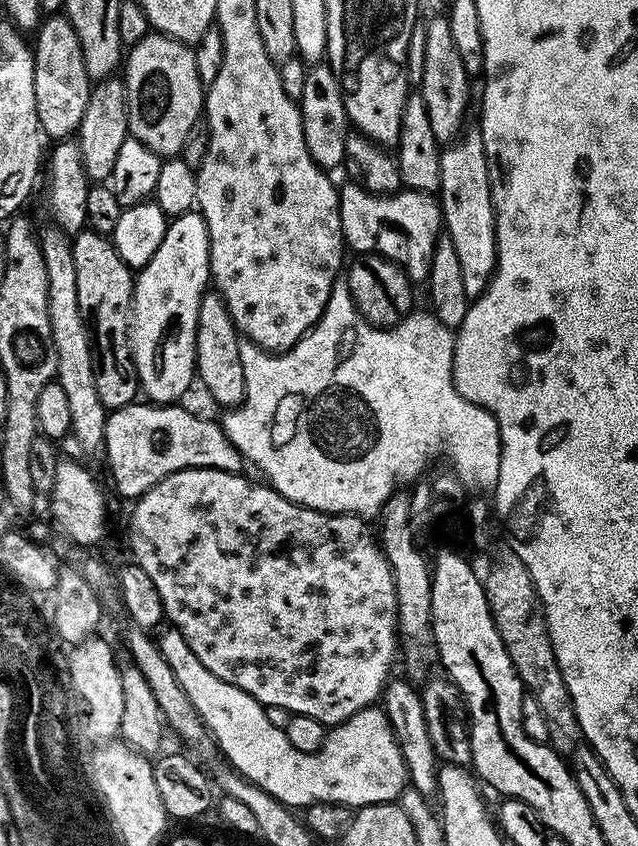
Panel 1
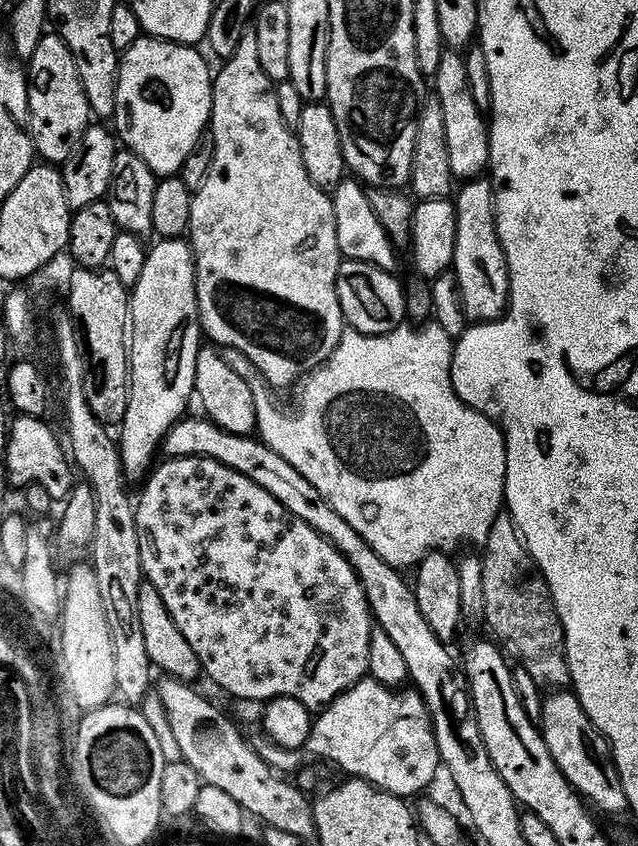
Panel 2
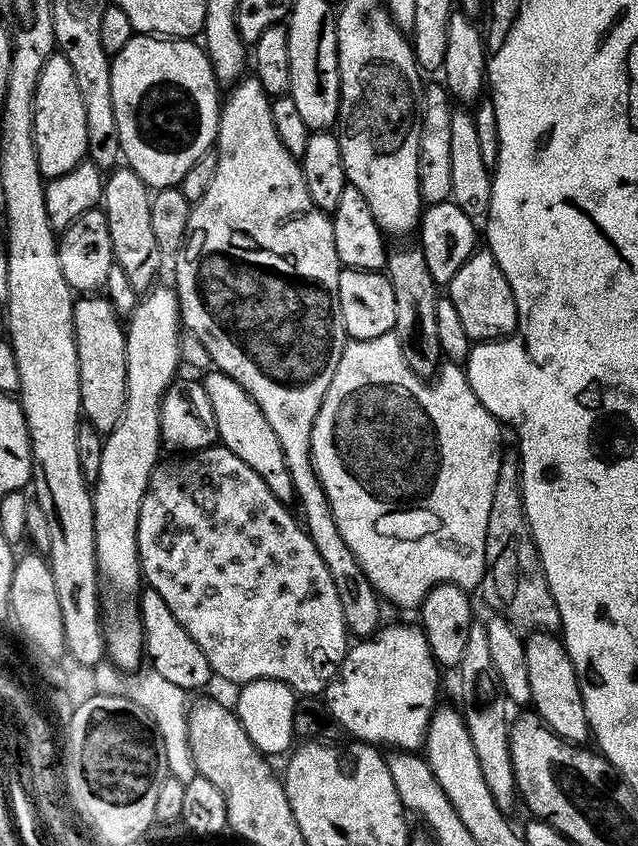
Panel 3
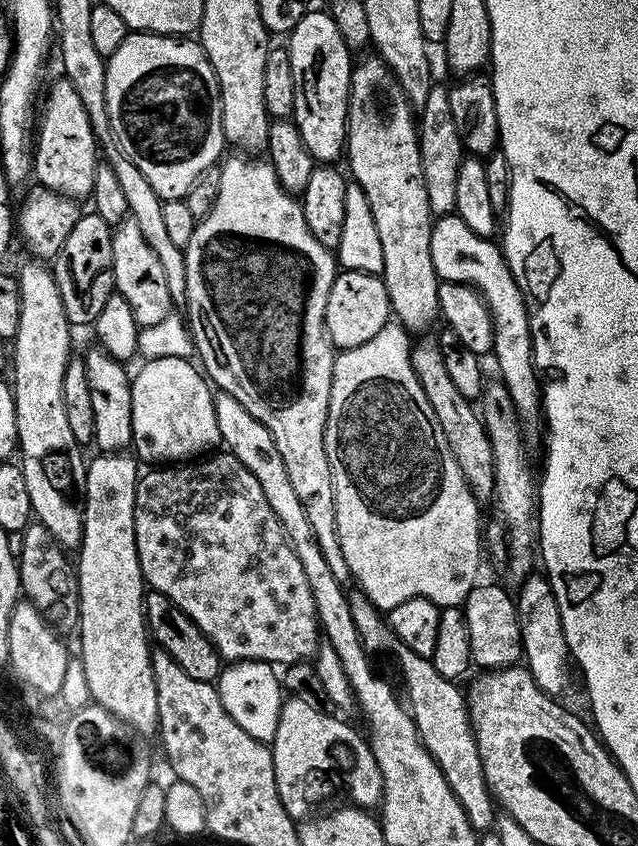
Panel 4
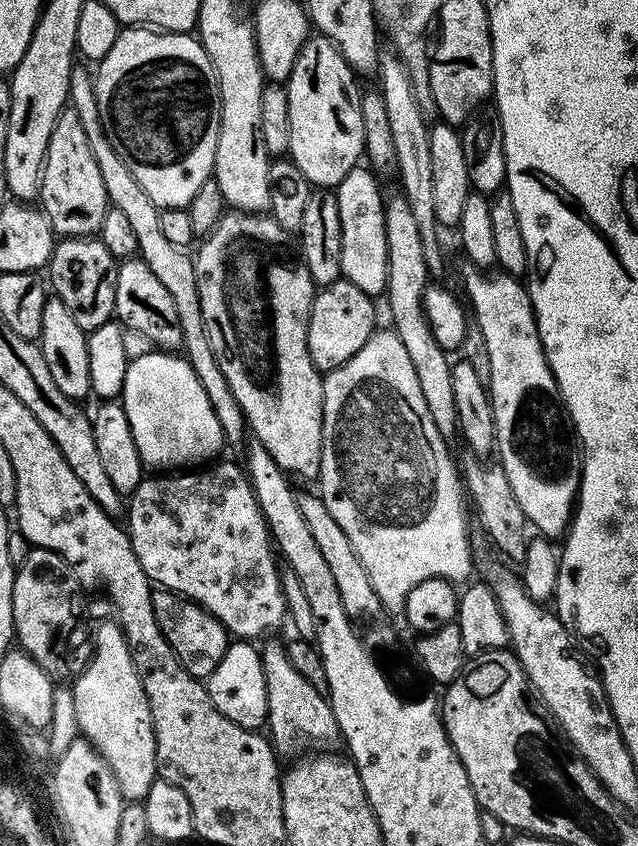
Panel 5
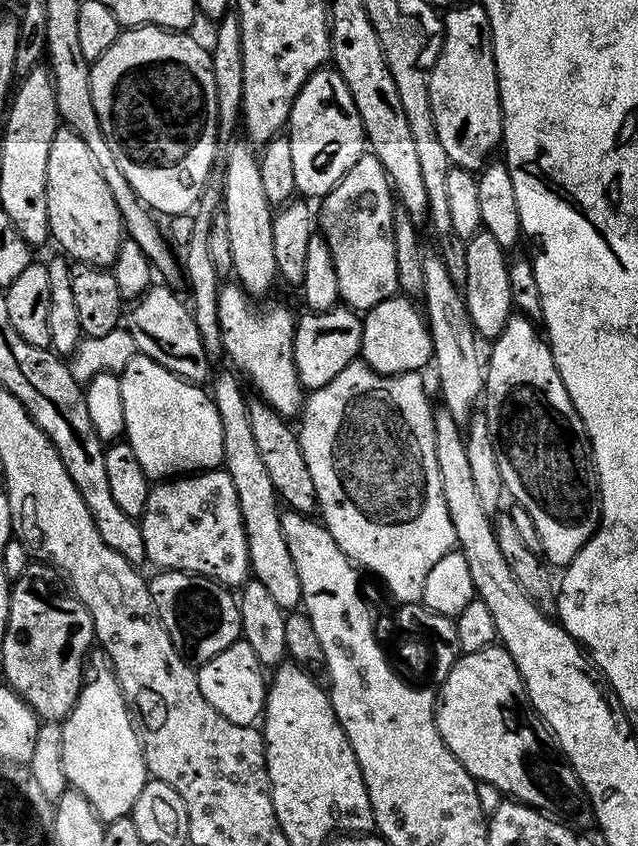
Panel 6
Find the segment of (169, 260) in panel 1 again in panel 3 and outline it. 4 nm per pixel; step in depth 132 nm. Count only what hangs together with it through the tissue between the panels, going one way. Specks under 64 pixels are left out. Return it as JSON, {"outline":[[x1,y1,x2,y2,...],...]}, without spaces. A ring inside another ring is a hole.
{"outline":[[153,287,137,303,127,321,128,393,124,413,118,426,114,426,114,430,103,437,102,464,91,489,96,531,96,570,102,581,102,627,106,656,117,668,129,673,139,669,145,659,144,631,136,597,142,588,140,555,136,545,138,514,142,510,142,498,146,494,150,474,162,456,160,403,168,387,177,379,176,367,182,364,180,300,176,297,175,287,160,287]]}

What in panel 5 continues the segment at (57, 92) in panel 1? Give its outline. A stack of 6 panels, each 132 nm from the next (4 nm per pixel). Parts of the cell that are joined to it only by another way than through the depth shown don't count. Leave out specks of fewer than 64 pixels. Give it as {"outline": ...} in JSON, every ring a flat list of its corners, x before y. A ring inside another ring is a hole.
{"outline":[[70,106,65,107,58,122,54,122,54,134,50,134,38,200,52,223,53,232,60,238,95,237,102,226,102,218,106,218,108,213,110,205,102,173,98,170,98,162,94,162,90,142,86,142,82,121]]}

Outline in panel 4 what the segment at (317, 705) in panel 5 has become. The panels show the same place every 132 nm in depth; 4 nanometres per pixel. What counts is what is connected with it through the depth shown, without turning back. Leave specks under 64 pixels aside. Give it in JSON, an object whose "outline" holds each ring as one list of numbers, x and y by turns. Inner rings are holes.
{"outline":[[288,696,280,708,278,730,274,730,274,738,270,741,274,758,274,782,278,786,278,798,282,798,282,806,286,806,286,814,290,814,297,822,315,817,321,810,337,802,347,802,358,808,372,810,384,796,382,774,378,770,378,762,374,762,372,748,367,739,361,733,359,736,344,720,347,719,314,710,314,706,302,702,297,696]]}

